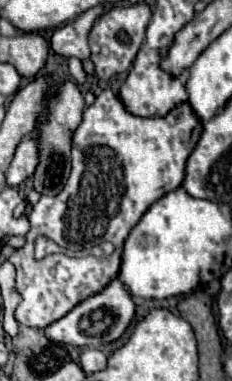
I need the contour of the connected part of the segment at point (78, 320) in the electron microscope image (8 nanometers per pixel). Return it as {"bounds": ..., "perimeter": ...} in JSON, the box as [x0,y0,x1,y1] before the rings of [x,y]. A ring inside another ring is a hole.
{"bounds":[46,278,136,348],"perimeter":[[[116,278],[114,282],[110,282],[110,286],[100,290],[98,294],[86,298],[86,302],[80,302],[74,310],[70,310],[70,314],[66,314],[58,322],[50,324],[46,328],[46,336],[52,342],[60,342],[60,344],[98,348],[100,344],[110,344],[110,342],[116,342],[118,338],[122,338],[122,334],[128,330],[134,316],[136,316],[134,298],[128,292],[128,288],[124,286],[124,282]]]}

